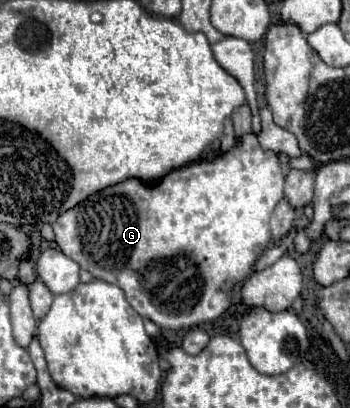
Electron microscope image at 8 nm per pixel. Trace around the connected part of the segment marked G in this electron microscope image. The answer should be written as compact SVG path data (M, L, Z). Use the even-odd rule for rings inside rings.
M250 133L242 137L240 147L218 159L174 169L156 183L126 179L106 187L62 213L52 229L58 247L96 279L118 285L138 315L162 329L188 329L228 311L234 289L252 273L256 259L272 241L270 215L282 197L284 173L278 155L264 151Z

